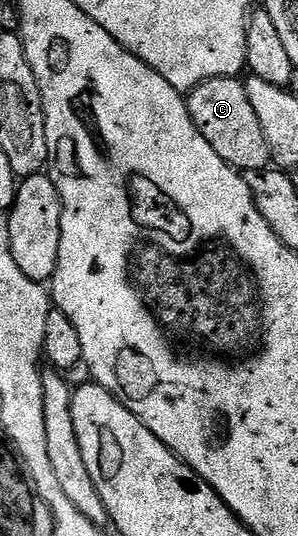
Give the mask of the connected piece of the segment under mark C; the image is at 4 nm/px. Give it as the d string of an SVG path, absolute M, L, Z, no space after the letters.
M240 77L212 78L200 82L194 90L188 91L187 101L189 115L199 128L203 140L223 156L228 166L242 172L246 170L264 170L270 165L267 136L263 136L263 124L259 124L259 116L255 116L255 108L251 108L251 100L247 97L245 83Z

